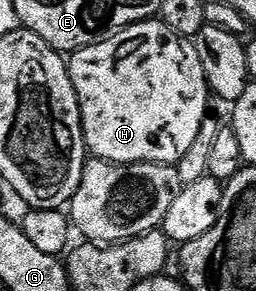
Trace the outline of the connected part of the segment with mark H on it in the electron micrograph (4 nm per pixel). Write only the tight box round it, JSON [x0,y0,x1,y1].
[67,18,209,165]

